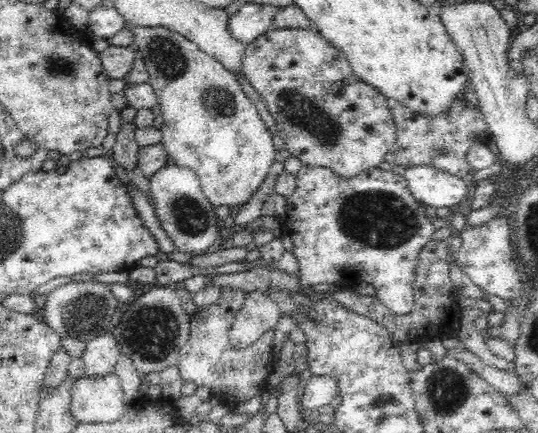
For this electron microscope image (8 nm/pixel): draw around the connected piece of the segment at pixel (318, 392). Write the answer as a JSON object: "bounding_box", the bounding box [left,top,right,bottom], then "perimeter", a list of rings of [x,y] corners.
{"bounding_box":[300,376,338,410],"perimeter":[[[306,376],[300,405],[305,409],[317,410],[329,405],[338,393],[338,383],[334,377]]]}

